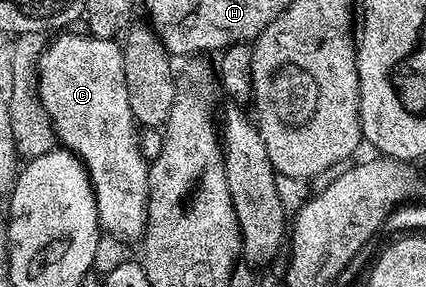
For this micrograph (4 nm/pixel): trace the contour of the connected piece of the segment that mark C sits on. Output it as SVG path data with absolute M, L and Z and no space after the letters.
M62 32L57 36L51 37L45 45L45 50L39 53L37 58L39 99L42 101L46 117L49 118L51 125L54 127L57 141L61 143L65 149L71 150L71 152L77 154L78 159L86 166L86 175L90 177L90 183L94 189L99 227L101 227L107 235L114 235L114 237L119 239L141 239L146 233L146 205L148 204L148 176L150 175L150 168L148 159L142 155L142 149L138 147L140 130L132 116L132 104L128 104L128 80L124 80L124 56L122 55L122 46L113 38L96 38L89 32L83 32L83 34L70 33L74 32Z

